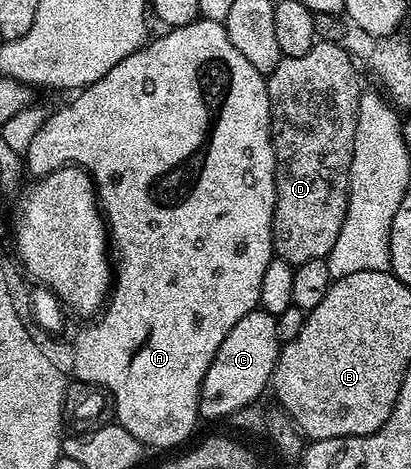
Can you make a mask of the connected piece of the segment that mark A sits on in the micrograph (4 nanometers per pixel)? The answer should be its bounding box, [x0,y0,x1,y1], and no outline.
[24,17,276,449]

